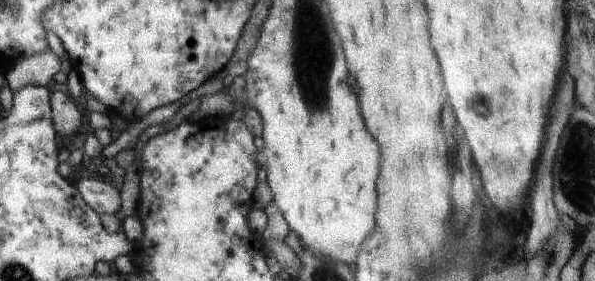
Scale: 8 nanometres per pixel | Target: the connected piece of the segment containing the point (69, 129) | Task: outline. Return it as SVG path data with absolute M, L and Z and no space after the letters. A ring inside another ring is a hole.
M51 92L51 117L57 135L75 137L82 125L84 110L63 92Z

